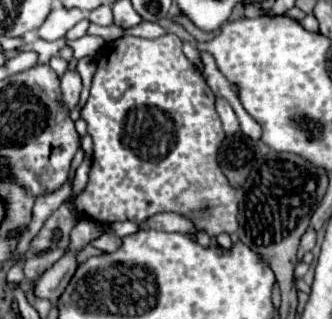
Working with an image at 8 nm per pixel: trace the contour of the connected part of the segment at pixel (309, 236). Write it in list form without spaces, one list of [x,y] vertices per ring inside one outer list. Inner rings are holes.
[[[310,226],[310,228],[304,232],[302,240],[300,240],[300,248],[298,248],[298,260],[302,260],[302,256],[314,248],[314,244],[316,244],[316,232],[314,232],[314,228]]]

